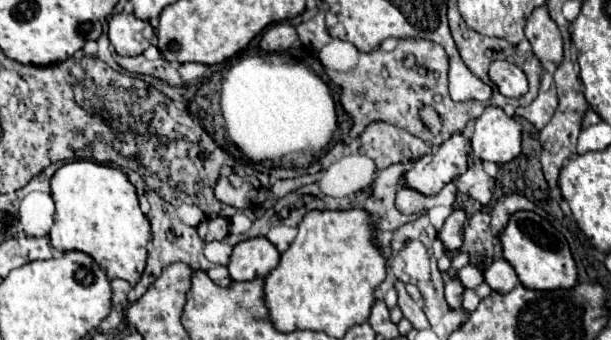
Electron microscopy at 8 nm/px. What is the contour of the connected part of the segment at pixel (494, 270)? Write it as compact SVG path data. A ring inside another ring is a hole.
M503 258L493 260L483 276L485 276L485 282L491 286L491 290L501 292L501 294L511 292L519 284L519 278L517 278L513 266Z

